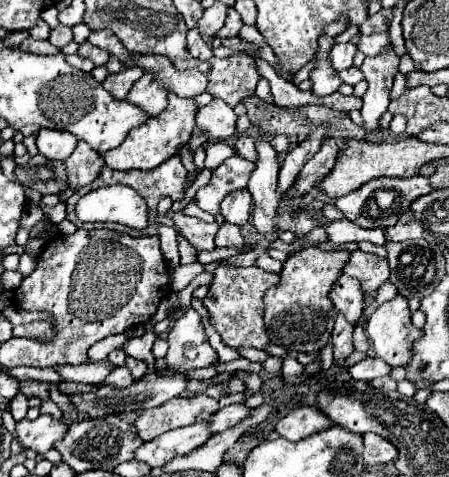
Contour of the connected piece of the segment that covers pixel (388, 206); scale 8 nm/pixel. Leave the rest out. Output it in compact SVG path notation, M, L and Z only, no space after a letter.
M412 176L412 178L376 178L368 184L360 186L356 192L350 192L336 200L336 208L344 214L346 220L362 226L362 228L388 228L394 226L402 212L406 212L412 204L412 200L432 192L428 178L424 176Z

